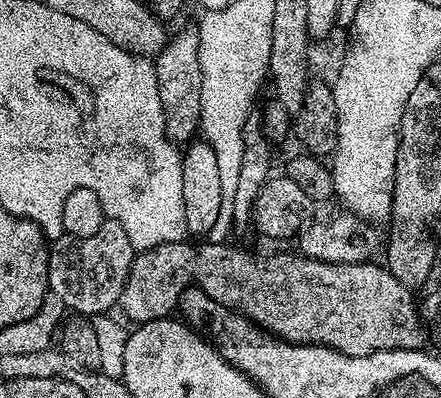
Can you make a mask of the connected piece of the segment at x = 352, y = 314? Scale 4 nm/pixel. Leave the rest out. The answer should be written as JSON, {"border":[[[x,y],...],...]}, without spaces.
{"border":[[[187,240],[175,241],[145,249],[133,256],[130,275],[126,279],[119,304],[132,323],[156,321],[159,317],[169,316],[179,306],[184,289],[194,282],[196,287],[210,295],[212,301],[249,317],[264,332],[291,345],[326,345],[351,357],[370,355],[383,349],[425,348],[425,326],[418,312],[418,301],[412,298],[415,297],[413,290],[398,283],[398,279],[394,279],[394,275],[383,264],[343,265],[315,261],[303,255],[268,257],[260,262],[254,254],[235,249],[231,243],[205,243],[197,249],[188,244]]]}

